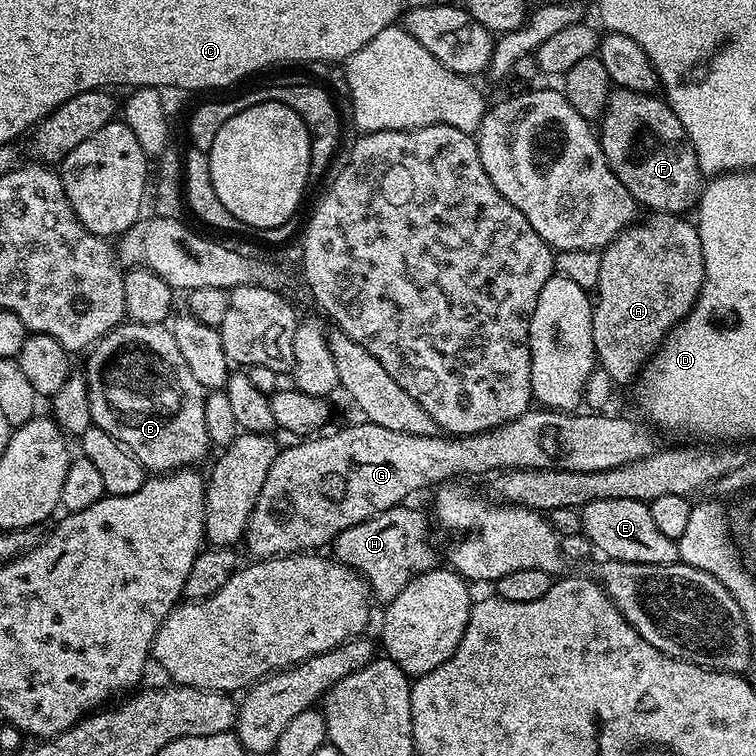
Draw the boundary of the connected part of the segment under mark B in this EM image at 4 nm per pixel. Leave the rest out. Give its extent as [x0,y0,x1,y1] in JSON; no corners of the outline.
[86,323,210,474]

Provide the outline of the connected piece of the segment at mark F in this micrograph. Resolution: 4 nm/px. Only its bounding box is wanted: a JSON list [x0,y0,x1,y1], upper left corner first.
[599,87,702,214]

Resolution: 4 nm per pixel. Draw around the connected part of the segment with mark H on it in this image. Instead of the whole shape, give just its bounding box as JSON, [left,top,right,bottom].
[330,506,437,602]

